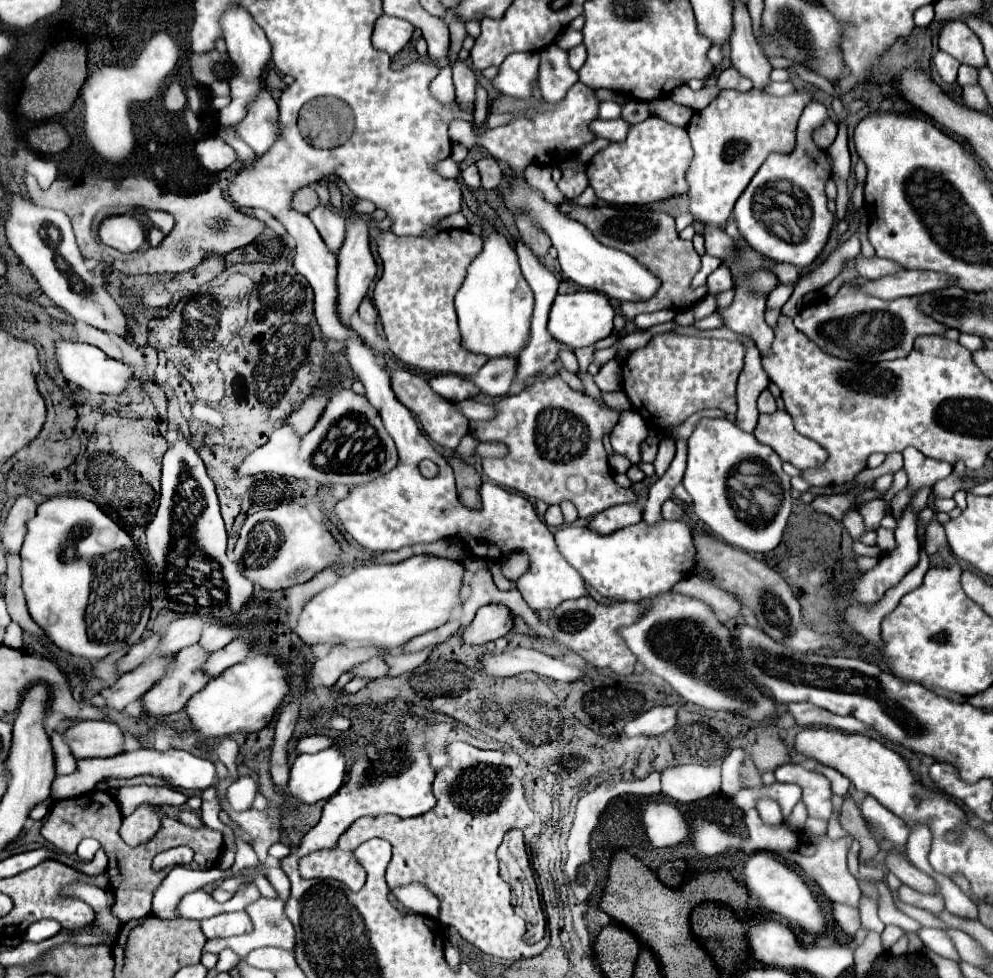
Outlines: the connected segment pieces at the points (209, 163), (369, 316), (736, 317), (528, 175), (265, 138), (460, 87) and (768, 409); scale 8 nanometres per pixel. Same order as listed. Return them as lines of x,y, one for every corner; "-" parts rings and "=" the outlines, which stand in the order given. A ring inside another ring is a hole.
219,136
199,140
195,144
195,154
197,154
199,162
211,172
221,172
237,160
235,150
=
369,296
363,298
363,302
361,302
361,306
359,306
359,316
361,316
365,322
369,322
369,324
375,324
375,322
377,322
377,310
375,310
375,306
373,306
373,302
371,302
=
745,282
735,284
733,304
725,310
719,308
725,326
737,334
753,338
761,352
767,350
773,342
773,330
763,320
763,312
765,312
765,296
749,294
=
533,164
533,166
527,166
523,174
525,174
525,180
527,180
533,188
541,190
549,202
553,202
553,204
565,202
565,196
561,194
561,190
557,188
557,184
555,184
553,178
551,178
551,168
549,168
549,166
=
263,90
261,96
257,96
257,100
249,106
249,114
239,124
225,126
225,130
231,130
237,138
247,142
257,156
263,156
281,138
277,118
277,102
269,90
=
455,58
451,62
451,70
453,70
453,84
455,84
457,100
465,108
473,108
473,102
475,102
475,86
477,86
477,78
475,78
473,70
467,66
465,60
459,60
459,58
=
769,390
761,392
757,404
759,404
759,412
761,414
773,414
773,412
777,412
777,402
775,402
775,398
773,398
773,394

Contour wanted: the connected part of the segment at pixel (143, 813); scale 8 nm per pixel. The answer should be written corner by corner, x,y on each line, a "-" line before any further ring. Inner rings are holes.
143,804
139,806
131,816
123,818
123,826
121,826
121,838
129,844
129,846
139,846
147,840
151,840
155,836
155,832
159,830
161,820
155,814
153,806

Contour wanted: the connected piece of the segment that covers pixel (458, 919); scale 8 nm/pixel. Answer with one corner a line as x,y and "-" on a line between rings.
465,742
447,746
449,762
433,780
437,804
415,818
379,816
357,820
341,838
335,850
319,850
301,858
303,878
327,878
343,882
357,892
366,881
366,872
353,858
353,850
371,838
385,838
393,844
393,858
387,868
389,890
421,882
434,895
442,895
439,920
455,926
459,934
481,952
505,960
521,960
543,952
549,936
537,944
523,940
525,922
513,912
509,886
499,878
495,850
507,830
533,824
535,812
523,796
523,782
505,768
501,750
481,750

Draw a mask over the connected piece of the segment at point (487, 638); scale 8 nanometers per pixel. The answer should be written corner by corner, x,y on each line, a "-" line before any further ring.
487,604
477,610
475,620
463,630
463,640
471,646
481,646
511,632
515,616
505,604

